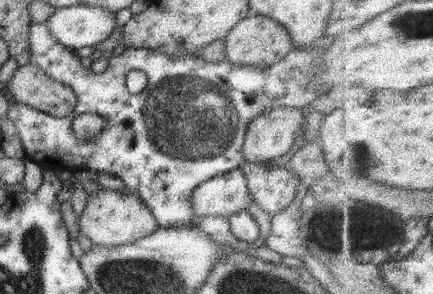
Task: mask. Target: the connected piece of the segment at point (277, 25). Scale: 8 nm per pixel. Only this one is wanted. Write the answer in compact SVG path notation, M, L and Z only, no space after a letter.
M252 13L229 30L225 46L226 59L231 64L265 68L283 60L293 50L293 40L280 22Z

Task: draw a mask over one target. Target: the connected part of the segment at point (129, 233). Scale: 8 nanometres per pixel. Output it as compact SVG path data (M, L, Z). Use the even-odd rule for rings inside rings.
M103 186L87 196L87 206L78 221L82 233L86 234L94 245L102 246L134 243L139 238L152 234L159 227L153 212L134 192L125 194L124 190L111 190Z

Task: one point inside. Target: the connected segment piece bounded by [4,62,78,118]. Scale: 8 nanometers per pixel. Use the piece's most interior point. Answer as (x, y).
(29, 85)

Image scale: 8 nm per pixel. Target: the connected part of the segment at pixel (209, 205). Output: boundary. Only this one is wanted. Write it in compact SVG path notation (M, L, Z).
M242 169L215 176L192 192L194 215L230 217L240 210L248 211L253 197Z

